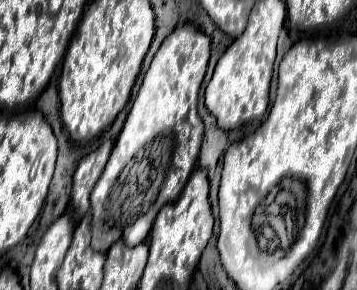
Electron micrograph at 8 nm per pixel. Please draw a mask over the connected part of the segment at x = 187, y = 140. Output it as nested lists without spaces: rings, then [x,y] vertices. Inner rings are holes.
[[[179,24],[161,44],[161,48],[157,50],[145,78],[143,84],[139,88],[139,94],[131,106],[131,112],[125,120],[125,126],[115,142],[113,148],[113,158],[109,158],[109,166],[105,166],[105,174],[101,174],[101,182],[97,182],[91,198],[105,198],[109,196],[111,186],[117,182],[121,170],[125,168],[125,164],[129,164],[129,160],[133,158],[133,150],[139,150],[141,146],[153,142],[153,136],[159,136],[163,130],[173,130],[175,132],[175,152],[171,158],[171,168],[167,172],[167,178],[161,186],[161,194],[155,200],[155,204],[149,208],[147,214],[141,216],[139,226],[135,226],[135,230],[123,230],[123,242],[129,246],[137,246],[141,244],[151,226],[153,220],[157,216],[157,212],[161,210],[163,204],[167,202],[175,202],[189,178],[189,174],[193,172],[195,164],[197,164],[197,156],[199,156],[199,146],[201,146],[201,138],[203,138],[203,122],[197,114],[197,98],[199,98],[199,88],[201,82],[205,78],[207,72],[207,62],[209,62],[209,50],[211,50],[211,40],[207,34],[203,34],[199,28],[195,28],[193,24]],[[147,132],[157,132],[151,134],[151,140],[147,140]]]

